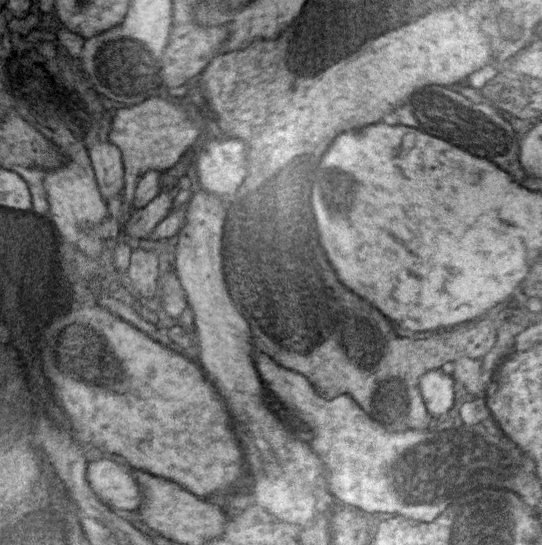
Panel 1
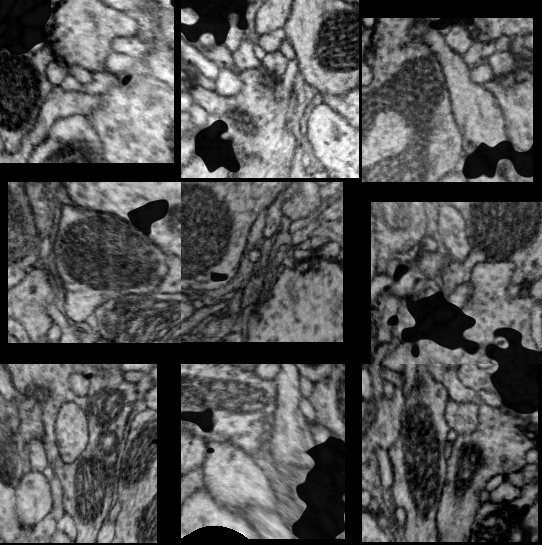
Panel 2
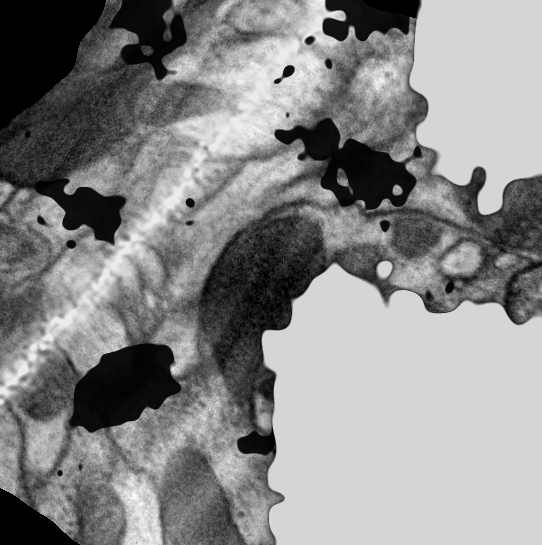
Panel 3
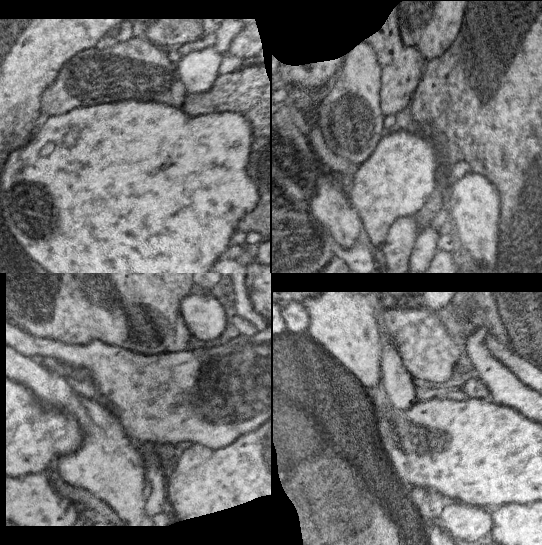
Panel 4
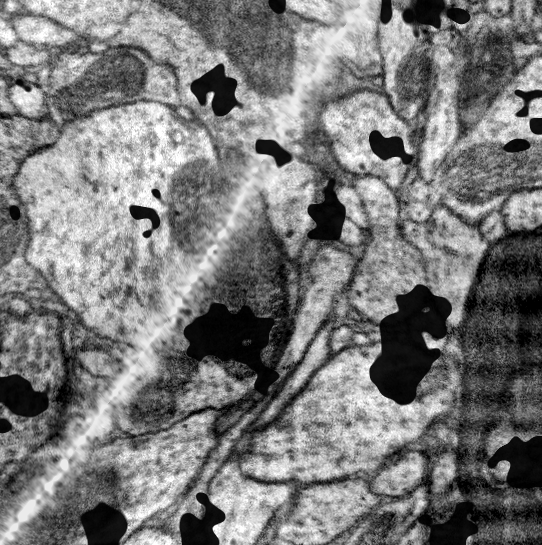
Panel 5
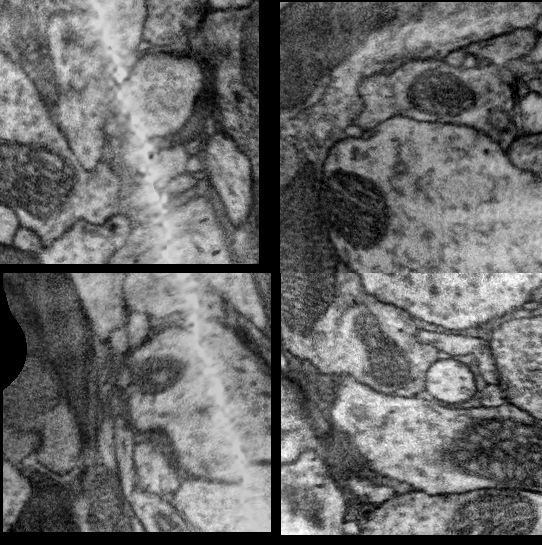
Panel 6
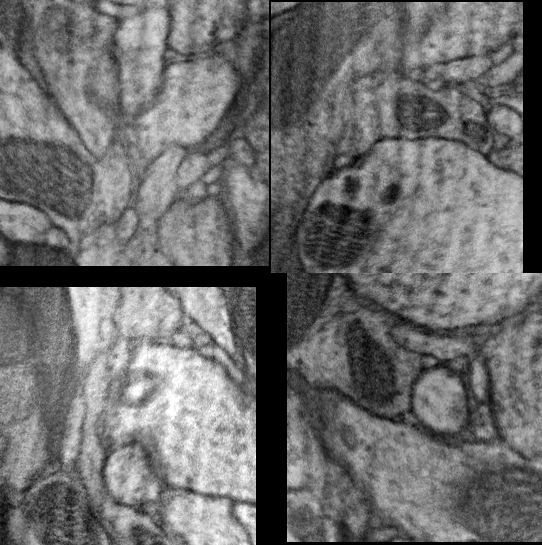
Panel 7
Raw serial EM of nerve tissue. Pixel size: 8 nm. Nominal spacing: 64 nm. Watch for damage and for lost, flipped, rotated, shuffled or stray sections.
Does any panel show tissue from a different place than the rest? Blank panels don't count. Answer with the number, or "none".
2

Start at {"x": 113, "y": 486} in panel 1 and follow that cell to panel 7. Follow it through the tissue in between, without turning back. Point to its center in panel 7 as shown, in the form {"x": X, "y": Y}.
{"x": 130, "y": 476}

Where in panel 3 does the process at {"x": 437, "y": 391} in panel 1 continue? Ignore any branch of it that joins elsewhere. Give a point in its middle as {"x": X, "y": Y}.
{"x": 462, "y": 261}

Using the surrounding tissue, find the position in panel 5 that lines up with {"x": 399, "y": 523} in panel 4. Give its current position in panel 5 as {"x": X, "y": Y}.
{"x": 481, "y": 448}

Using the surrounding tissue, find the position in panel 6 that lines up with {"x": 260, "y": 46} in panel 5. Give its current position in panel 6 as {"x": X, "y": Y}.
{"x": 288, "y": 62}

